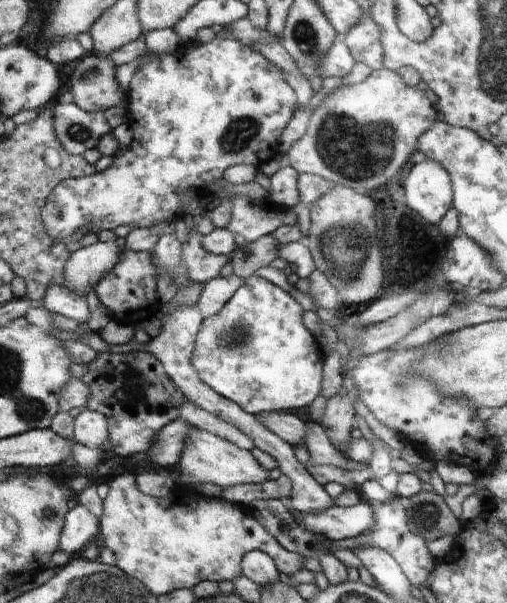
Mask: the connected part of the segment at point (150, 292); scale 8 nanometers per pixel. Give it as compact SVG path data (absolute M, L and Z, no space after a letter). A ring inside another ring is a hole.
M125 248L114 268L95 286L95 292L112 317L122 323L137 324L157 313L161 307L156 295L156 281L157 270L149 253Z

